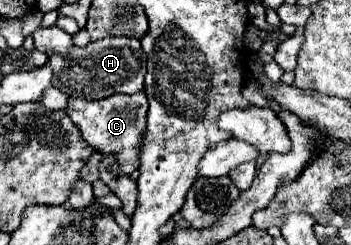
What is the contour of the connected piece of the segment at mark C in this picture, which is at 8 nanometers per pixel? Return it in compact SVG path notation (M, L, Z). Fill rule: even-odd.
M145 92L139 94L115 94L103 100L83 100L71 98L71 106L67 106L67 114L81 130L83 140L93 146L101 154L111 154L123 174L131 174L139 168L139 138L145 132L145 118L147 118L147 98Z

